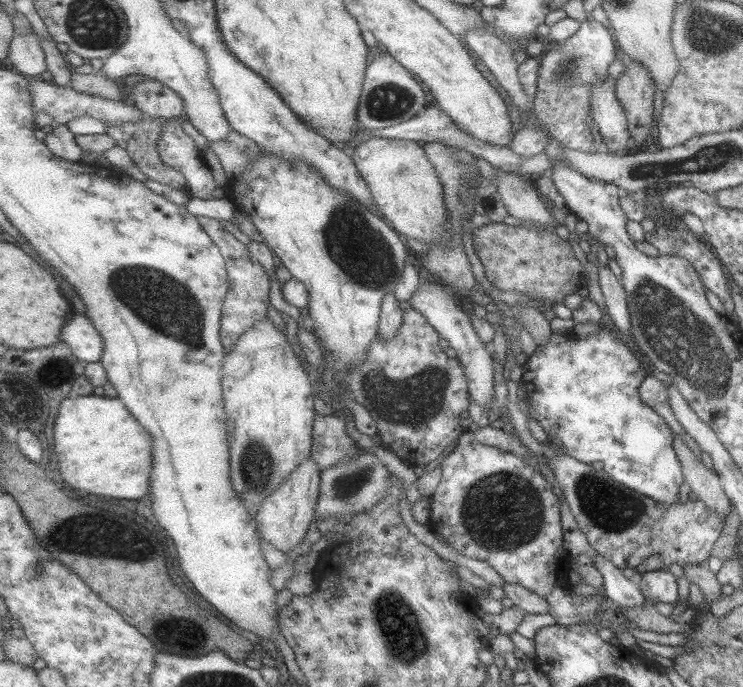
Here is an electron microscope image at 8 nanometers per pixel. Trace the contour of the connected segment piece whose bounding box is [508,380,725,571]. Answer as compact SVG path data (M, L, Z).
M516 380L509 382L508 413L510 413L516 427L515 433L523 440L526 447L548 460L548 466L552 468L559 487L563 491L564 500L569 503L578 528L586 535L588 543L598 554L610 560L614 566L620 569L634 569L638 564L644 562L648 556L660 554L662 566L659 570L664 571L669 571L670 564L680 564L683 567L685 563L698 564L711 556L712 548L714 548L714 544L720 538L724 528L725 519L722 516L716 516L702 500L698 499L696 501L689 500L685 504L666 505L658 503L658 501L616 482L602 468L572 458L559 445L554 446L553 444L538 442L536 436L532 434L532 430L530 430L530 422L528 422L530 418L520 410L520 401L524 399L524 388L525 386L520 386L520 382L516 382Z

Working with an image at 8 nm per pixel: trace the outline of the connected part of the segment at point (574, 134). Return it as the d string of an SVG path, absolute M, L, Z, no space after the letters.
M586 18L580 28L565 41L548 44L540 58L538 68L538 95L536 113L553 138L565 148L575 151L590 151L594 144L591 132L592 103L591 88L594 83L610 77L608 68L616 58L621 57L620 49L610 27Z

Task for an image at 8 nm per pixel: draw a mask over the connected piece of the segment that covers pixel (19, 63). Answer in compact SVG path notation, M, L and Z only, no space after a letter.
M35 32L17 34L11 50L11 62L20 73L35 79L41 78L44 72L48 72L48 54L46 54L46 48L42 46L40 36Z

